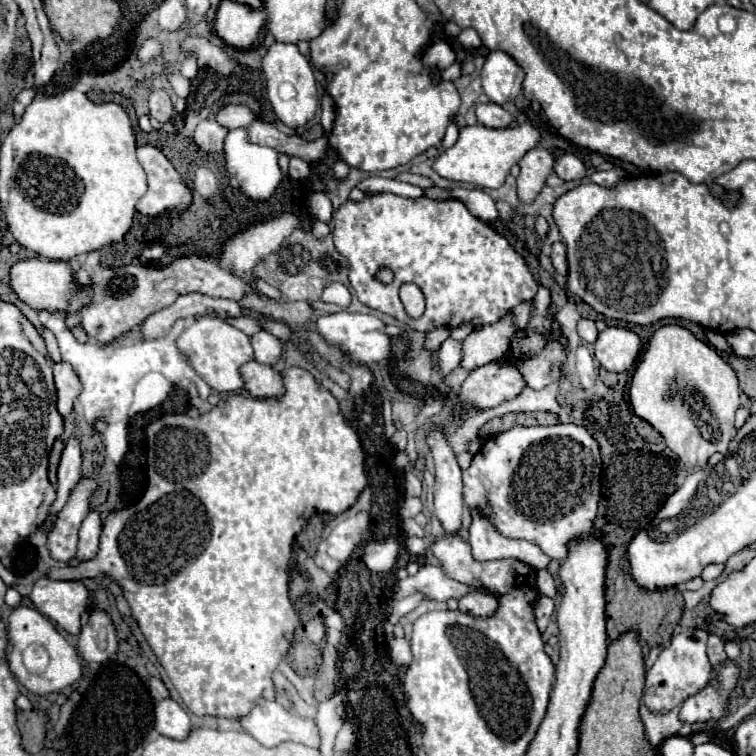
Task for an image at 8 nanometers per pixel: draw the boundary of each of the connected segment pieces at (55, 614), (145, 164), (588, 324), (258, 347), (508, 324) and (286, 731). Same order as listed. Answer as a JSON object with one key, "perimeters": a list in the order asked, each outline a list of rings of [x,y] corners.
{"perimeters":[[[[40,578],[30,594],[34,606],[56,620],[66,632],[80,632],[80,616],[88,610],[92,592],[82,580]]],[[[138,146],[136,150],[138,162],[148,176],[148,190],[138,200],[136,210],[140,214],[156,216],[166,208],[182,206],[188,208],[192,202],[190,190],[182,184],[180,174],[166,160],[166,156],[154,146]]],[[[580,318],[580,320],[578,320],[578,334],[580,334],[586,342],[592,344],[592,342],[596,340],[596,336],[598,336],[598,330],[596,330],[596,326],[594,326],[592,320]]],[[[260,330],[260,332],[252,334],[250,340],[252,340],[254,360],[256,360],[256,362],[268,364],[268,366],[272,366],[272,364],[278,362],[280,354],[282,354],[282,342],[280,342],[276,336]]],[[[524,302],[512,308],[512,316],[504,316],[496,324],[486,324],[484,328],[476,328],[464,340],[464,356],[462,366],[474,370],[488,362],[500,362],[508,354],[508,340],[512,340],[512,332],[516,328],[524,328],[528,322],[530,304]]],[[[258,700],[240,724],[264,746],[276,746],[292,740],[310,748],[320,748],[320,730],[316,722],[296,716],[278,702]]]]}

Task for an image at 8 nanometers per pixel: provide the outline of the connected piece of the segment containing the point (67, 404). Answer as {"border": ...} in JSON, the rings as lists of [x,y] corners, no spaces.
{"border":[[[58,362],[54,366],[54,380],[58,390],[58,412],[66,416],[72,412],[74,400],[80,396],[80,378],[72,372],[72,364]]]}

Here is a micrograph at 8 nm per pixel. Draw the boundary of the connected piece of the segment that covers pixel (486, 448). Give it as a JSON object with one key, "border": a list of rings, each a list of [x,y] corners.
{"border":[[[514,426],[508,432],[492,436],[474,454],[470,468],[462,472],[464,500],[468,508],[480,508],[506,538],[528,540],[540,546],[550,558],[564,560],[568,556],[568,544],[572,540],[584,540],[592,532],[600,496],[600,472],[598,442],[582,426]]]}

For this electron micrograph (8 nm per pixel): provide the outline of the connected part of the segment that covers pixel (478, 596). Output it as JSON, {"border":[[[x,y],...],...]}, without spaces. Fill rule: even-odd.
{"border":[[[468,592],[458,600],[458,608],[472,616],[490,616],[496,610],[496,598],[482,592]]]}

